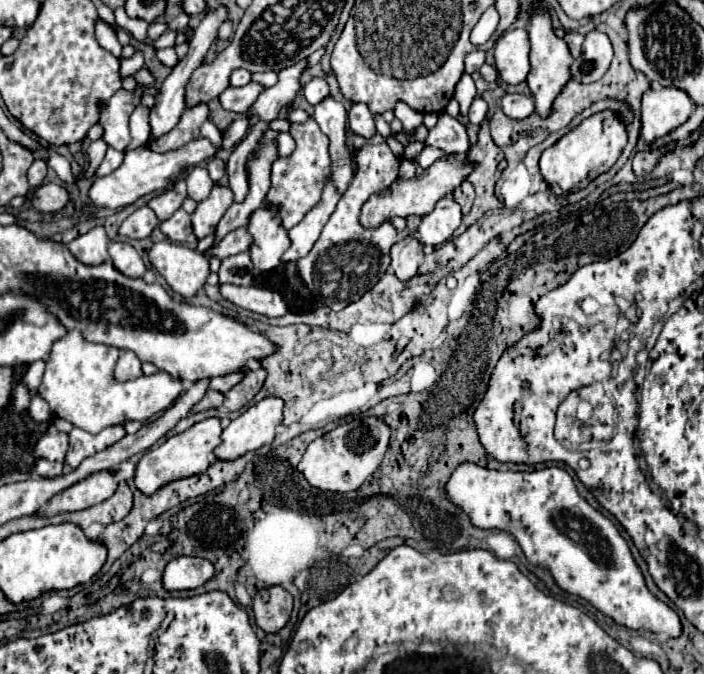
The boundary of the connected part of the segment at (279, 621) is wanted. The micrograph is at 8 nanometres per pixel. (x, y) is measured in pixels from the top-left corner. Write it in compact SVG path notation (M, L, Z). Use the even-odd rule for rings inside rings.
M271 586L257 592L257 596L253 598L253 610L255 610L255 622L261 630L279 632L291 616L293 598L285 588Z

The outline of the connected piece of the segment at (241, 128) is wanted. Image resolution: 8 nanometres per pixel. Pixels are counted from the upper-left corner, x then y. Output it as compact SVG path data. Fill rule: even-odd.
M244 116L241 119L234 121L225 132L225 136L222 139L222 148L231 149L236 143L240 142L244 138L249 128L249 118Z

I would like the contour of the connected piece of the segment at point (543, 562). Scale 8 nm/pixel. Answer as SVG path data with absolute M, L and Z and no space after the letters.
M465 462L453 470L449 482L445 484L445 494L449 502L453 502L471 518L473 526L485 528L485 530L495 528L515 536L527 560L535 566L549 570L549 574L553 576L555 584L561 590L591 602L597 610L613 618L617 624L629 630L643 628L653 634L665 634L669 638L681 636L683 628L681 628L681 620L677 612L671 610L661 600L657 600L647 590L643 574L639 566L635 564L627 542L621 538L621 534L617 532L617 528L613 526L609 518L605 518L601 512L589 506L585 498L579 496L573 484L573 478L567 474L565 468L551 466L551 468L541 468L533 472L513 472L513 470L489 470L473 462Z

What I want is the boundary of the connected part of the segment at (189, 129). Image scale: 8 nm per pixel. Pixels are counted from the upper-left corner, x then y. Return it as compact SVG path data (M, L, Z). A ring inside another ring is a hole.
M199 104L191 110L185 110L179 124L165 136L161 136L157 142L151 142L149 146L157 152L167 152L167 150L175 150L181 148L183 144L195 140L199 136L199 126L207 120L209 108L207 104Z

